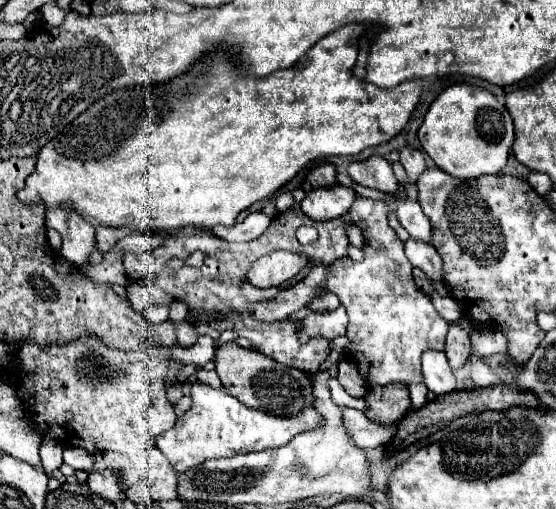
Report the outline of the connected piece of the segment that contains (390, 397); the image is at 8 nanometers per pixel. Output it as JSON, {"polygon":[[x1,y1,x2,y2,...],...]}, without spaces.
{"polygon":[[392,382,380,388,368,388,364,398,370,406,366,416,382,424,398,422,410,410,410,392,408,384,404,382]]}

